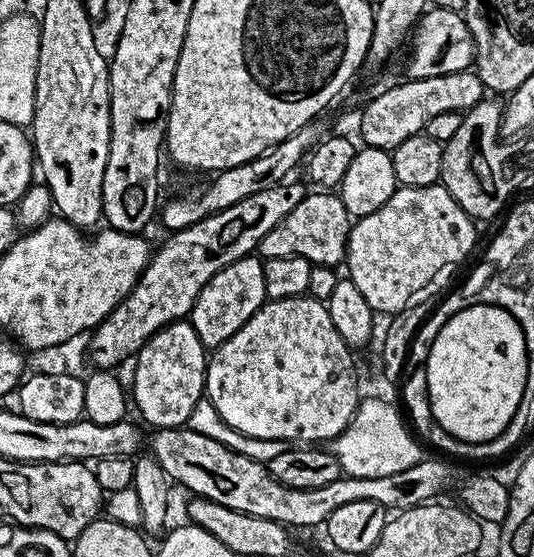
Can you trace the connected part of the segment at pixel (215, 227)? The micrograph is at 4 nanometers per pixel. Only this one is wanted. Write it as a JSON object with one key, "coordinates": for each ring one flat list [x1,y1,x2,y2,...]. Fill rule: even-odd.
{"coordinates":[[294,180,268,187,268,191,256,191,256,195,248,195,248,199,232,203,232,207,224,207,224,211,200,219,200,223,192,227,173,230,167,236,170,238,151,252,150,262,144,267,136,287,132,287,125,299,89,334,89,364,94,364,93,368,98,371,113,370,113,365,129,362,145,347,146,340,165,325,189,318,200,291,204,291,212,275,224,271,224,267,236,263,236,259,251,256,264,235,306,197,307,186]]}

